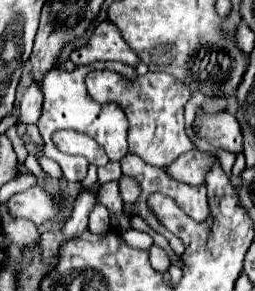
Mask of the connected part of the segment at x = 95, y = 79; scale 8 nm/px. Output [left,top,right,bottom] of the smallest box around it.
[87,70,193,168]

